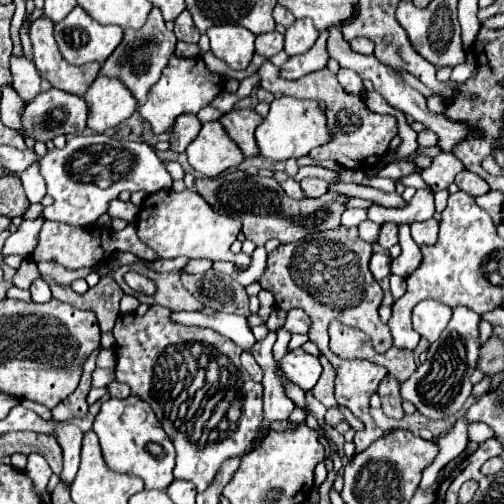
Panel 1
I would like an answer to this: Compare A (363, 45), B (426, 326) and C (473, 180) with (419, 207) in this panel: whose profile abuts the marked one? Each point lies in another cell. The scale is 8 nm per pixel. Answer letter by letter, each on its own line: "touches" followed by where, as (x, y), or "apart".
A: apart
B: apart
C: apart

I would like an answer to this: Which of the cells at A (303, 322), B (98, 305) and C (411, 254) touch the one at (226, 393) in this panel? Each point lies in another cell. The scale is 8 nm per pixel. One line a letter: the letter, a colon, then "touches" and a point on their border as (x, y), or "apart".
A: apart
B: touches (114, 322)
C: apart

